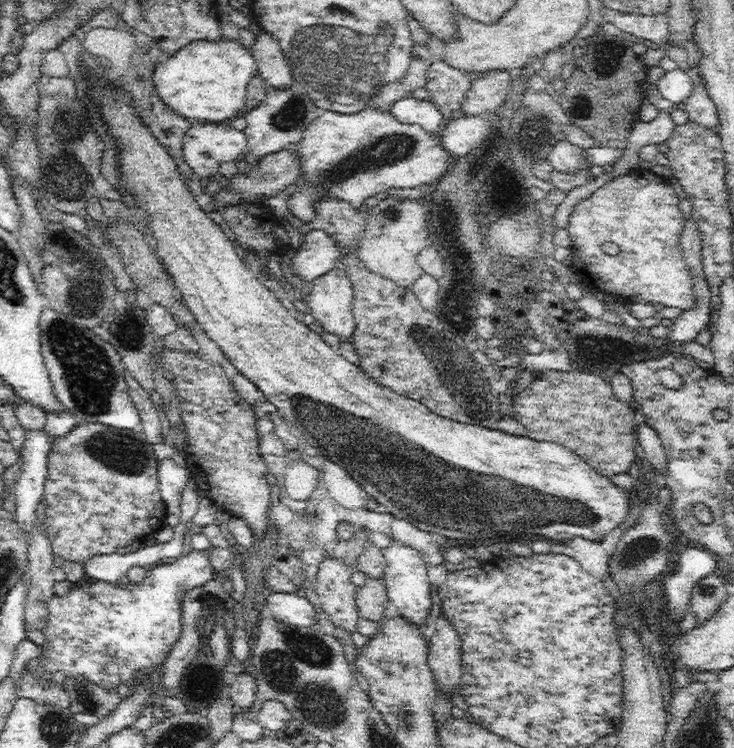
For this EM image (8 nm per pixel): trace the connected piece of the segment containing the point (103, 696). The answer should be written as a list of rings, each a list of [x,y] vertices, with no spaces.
[[[81,676],[66,678],[63,688],[71,701],[68,711],[74,715],[78,726],[95,725],[121,702],[117,691],[102,689],[99,684]]]

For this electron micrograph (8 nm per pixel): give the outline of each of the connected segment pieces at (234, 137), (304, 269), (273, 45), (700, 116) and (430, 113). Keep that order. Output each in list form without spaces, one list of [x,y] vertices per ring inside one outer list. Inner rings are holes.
[[[229,122],[219,123],[194,123],[186,130],[183,138],[183,157],[188,166],[193,170],[194,176],[204,178],[204,176],[214,176],[220,170],[222,162],[236,161],[240,154],[247,148],[247,140],[244,131],[232,128]]]
[[[318,226],[304,236],[297,250],[291,268],[304,283],[312,283],[315,278],[339,265],[342,256],[340,245]]]
[[[261,29],[255,38],[252,54],[257,63],[257,71],[268,87],[285,89],[296,82],[276,36]]]
[[[703,81],[696,84],[692,94],[685,100],[684,106],[686,106],[685,114],[689,120],[698,122],[706,128],[712,128],[714,131],[717,130],[718,113],[716,112],[716,105],[710,99]]]
[[[401,98],[389,111],[401,123],[418,124],[430,134],[439,134],[443,127],[442,112],[430,99]]]

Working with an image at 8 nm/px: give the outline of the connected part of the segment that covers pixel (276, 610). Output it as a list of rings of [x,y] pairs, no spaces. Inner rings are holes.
[[[272,592],[270,598],[266,599],[266,610],[278,621],[284,621],[290,625],[301,627],[312,627],[316,609],[306,597],[298,596],[296,593]]]

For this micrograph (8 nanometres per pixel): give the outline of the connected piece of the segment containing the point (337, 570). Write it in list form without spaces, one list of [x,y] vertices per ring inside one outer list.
[[[326,558],[319,566],[313,588],[318,594],[322,610],[338,628],[356,631],[358,605],[356,605],[357,586],[350,581],[355,570],[346,565],[343,559]]]

